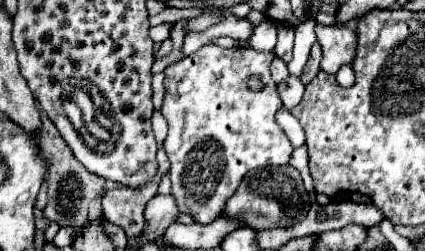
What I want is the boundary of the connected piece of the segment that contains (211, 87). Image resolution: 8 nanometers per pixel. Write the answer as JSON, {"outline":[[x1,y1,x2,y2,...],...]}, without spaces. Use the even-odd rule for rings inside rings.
{"outline":[[205,45,189,59,177,61,163,71,165,101,161,113,169,123,169,133,165,137,165,151,171,161,173,197,177,201,177,207,183,213,189,213,201,225,207,225,221,215,227,199,235,193,247,171,265,165,289,163,293,145,275,123,275,113,281,107,281,99,275,91,277,85,273,83,269,73,269,63,273,61,273,57,275,53,259,53,245,47,223,49,219,45],[253,77,263,81,265,87,261,91,253,91,247,85,247,81]]}

